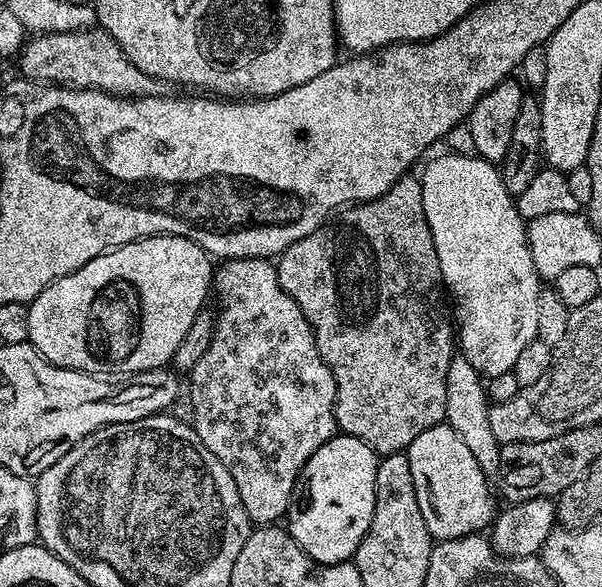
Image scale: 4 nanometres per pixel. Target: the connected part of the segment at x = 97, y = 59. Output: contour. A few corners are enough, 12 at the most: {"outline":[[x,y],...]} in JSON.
{"outline":[[100,27],[43,33],[22,78],[152,97],[148,77]]}

